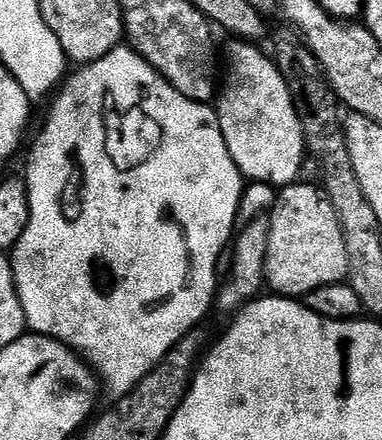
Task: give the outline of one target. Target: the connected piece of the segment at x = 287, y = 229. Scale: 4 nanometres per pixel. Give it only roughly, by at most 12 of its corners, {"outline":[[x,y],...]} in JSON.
{"outline":[[317,185],[281,187],[264,279],[304,298],[348,279],[346,242]]}

